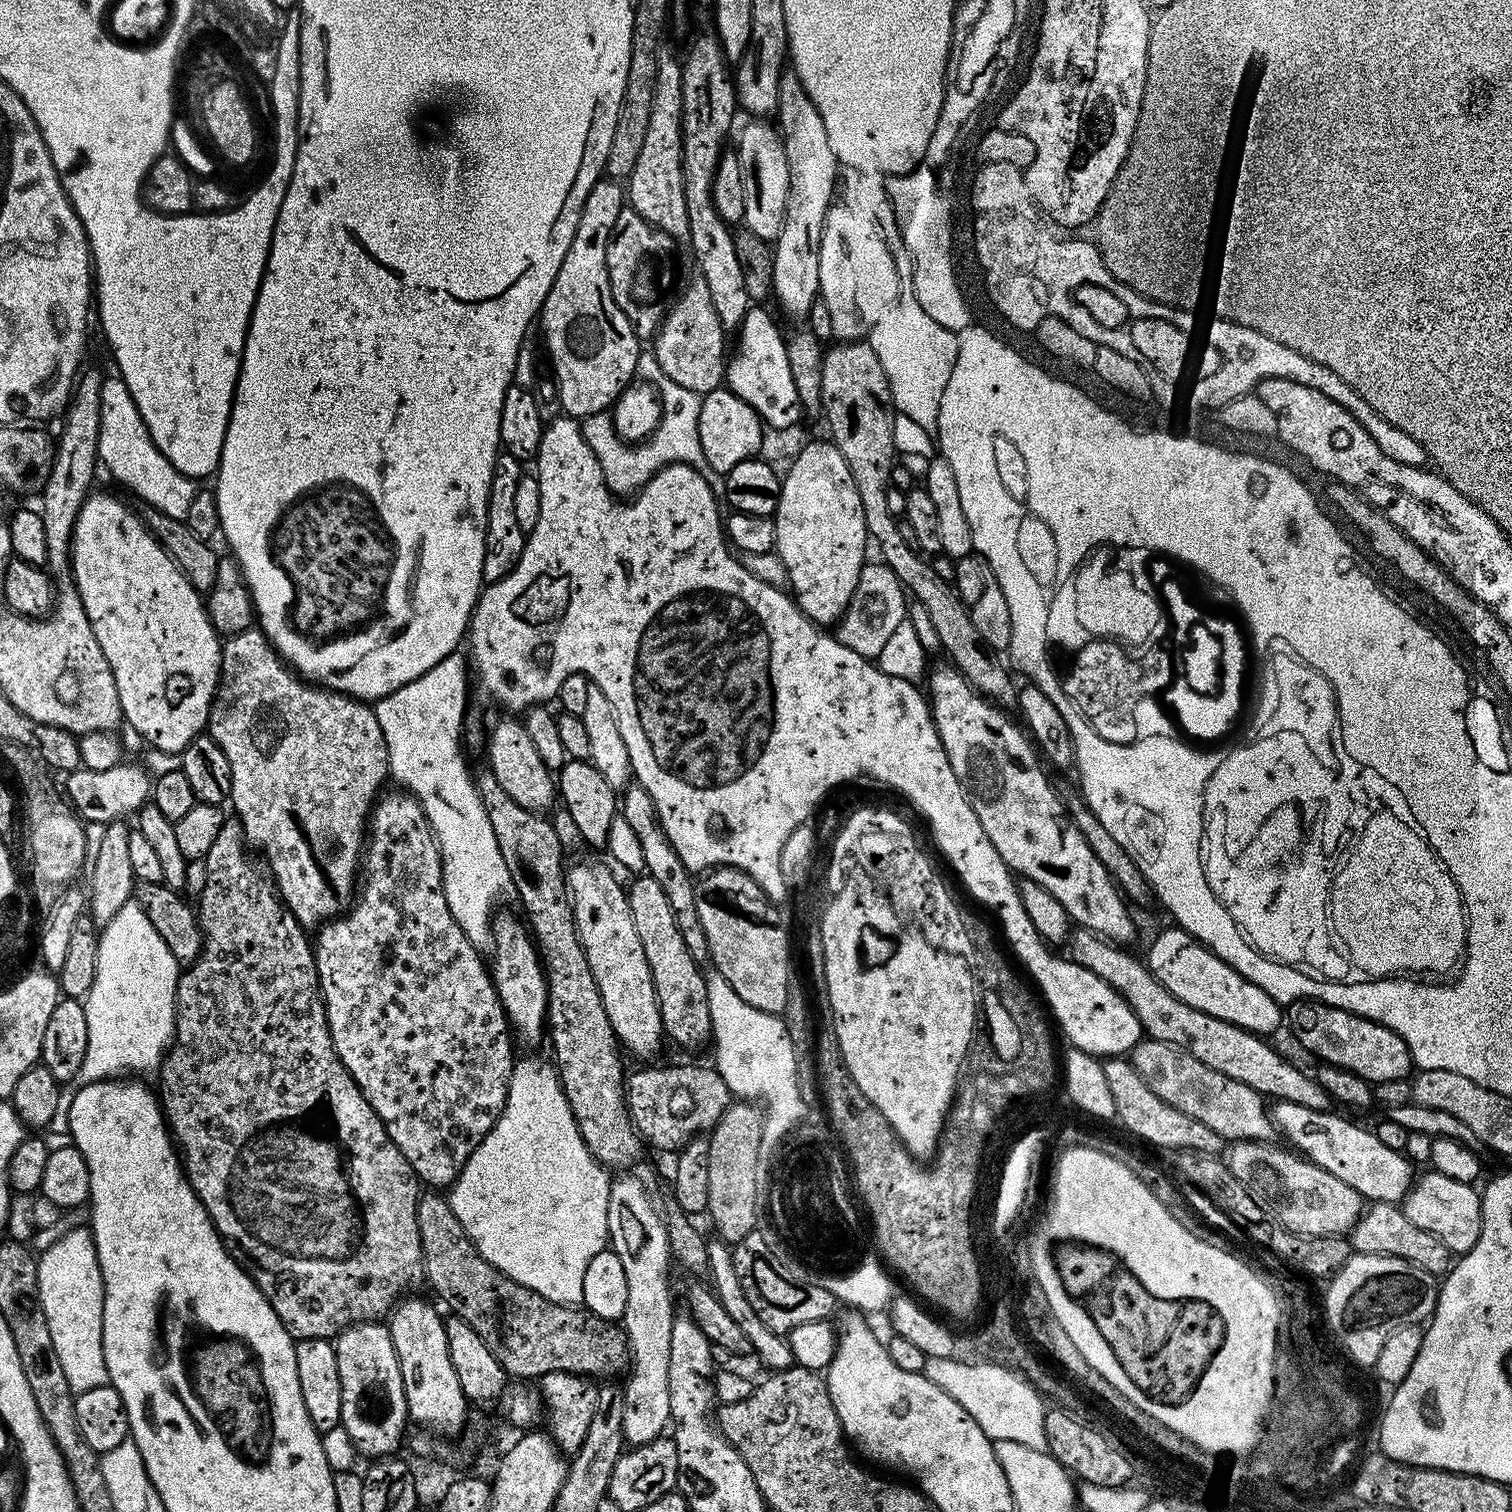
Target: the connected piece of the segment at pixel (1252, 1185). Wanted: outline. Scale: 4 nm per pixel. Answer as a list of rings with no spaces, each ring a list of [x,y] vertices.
[[[1241,1140],[1233,1143],[1227,1149],[1228,1156],[1226,1155],[1228,1169],[1234,1174],[1234,1178],[1238,1178],[1238,1182],[1242,1182],[1242,1186],[1246,1186],[1250,1198],[1254,1198],[1265,1216],[1300,1236],[1344,1236],[1351,1233],[1366,1208],[1366,1201],[1358,1194],[1358,1190],[1354,1190],[1354,1186],[1346,1186],[1342,1178],[1334,1178],[1330,1170],[1313,1164],[1295,1151],[1287,1147],[1275,1148],[1276,1146],[1272,1142]]]

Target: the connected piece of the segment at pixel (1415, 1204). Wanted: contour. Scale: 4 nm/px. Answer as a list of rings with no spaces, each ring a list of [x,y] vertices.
[[[1425,1171],[1424,1177],[1417,1179],[1408,1189],[1408,1195],[1402,1201],[1406,1218],[1414,1222],[1421,1230],[1430,1230],[1453,1254],[1469,1252],[1478,1242],[1482,1230],[1481,1193],[1466,1182],[1454,1182],[1454,1178],[1446,1178],[1446,1174]]]

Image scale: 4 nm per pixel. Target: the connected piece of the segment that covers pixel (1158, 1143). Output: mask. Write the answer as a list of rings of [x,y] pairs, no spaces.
[[[1108,1058],[1103,1061],[1106,1083],[1110,1089],[1110,1094],[1114,1098],[1116,1107],[1115,1119],[1124,1123],[1124,1128],[1128,1132],[1133,1132],[1140,1140],[1145,1140],[1148,1144],[1153,1144],[1156,1148],[1172,1148],[1171,1150],[1183,1150],[1185,1152],[1210,1152],[1219,1153],[1225,1147],[1225,1140],[1210,1126],[1203,1122],[1198,1122],[1198,1118],[1190,1118],[1190,1114],[1182,1114],[1182,1110],[1174,1110],[1170,1102],[1162,1102],[1146,1082],[1135,1070],[1126,1058]]]

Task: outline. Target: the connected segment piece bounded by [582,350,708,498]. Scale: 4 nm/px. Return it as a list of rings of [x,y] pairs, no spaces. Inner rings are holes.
[[[652,350],[641,351],[636,376],[643,383],[652,385],[660,397],[660,421],[651,436],[630,446],[629,441],[617,432],[608,412],[585,416],[582,420],[584,437],[590,450],[594,450],[594,458],[598,458],[602,466],[606,486],[620,498],[628,498],[639,492],[646,482],[650,482],[650,478],[654,478],[656,472],[661,472],[668,464],[688,464],[697,470],[708,468],[706,454],[702,454],[702,438],[698,438],[701,393],[686,390],[686,386],[678,386],[678,382],[673,382],[662,370]]]

